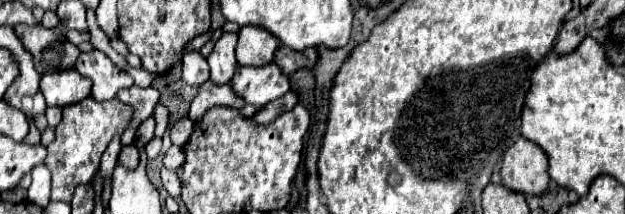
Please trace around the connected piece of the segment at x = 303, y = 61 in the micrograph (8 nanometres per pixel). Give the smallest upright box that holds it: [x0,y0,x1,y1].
[275,45,317,75]

